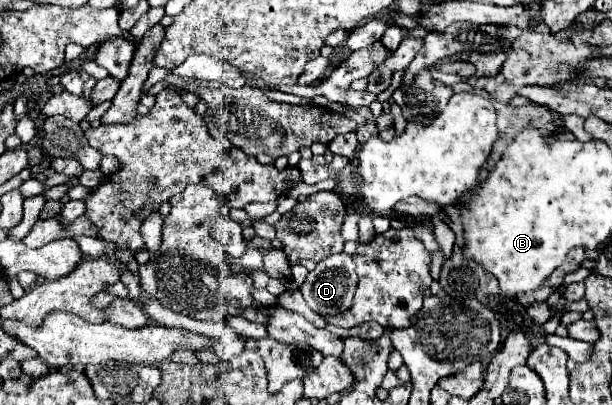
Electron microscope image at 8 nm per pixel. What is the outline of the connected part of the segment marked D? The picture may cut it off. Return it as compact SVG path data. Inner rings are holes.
M345 252L331 254L323 262L315 266L313 272L307 274L307 280L301 284L301 294L309 308L321 316L335 316L341 312L347 312L353 302L353 294L357 288L357 274L355 274L355 262Z

